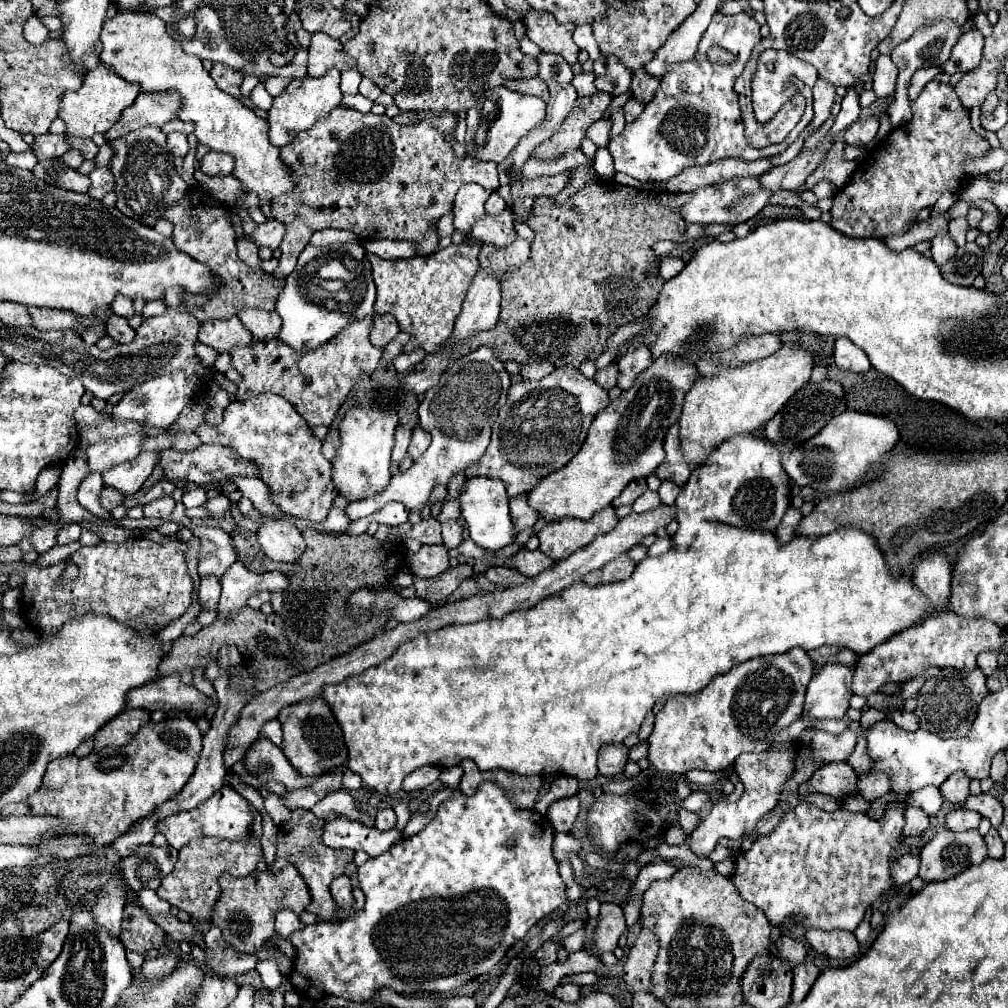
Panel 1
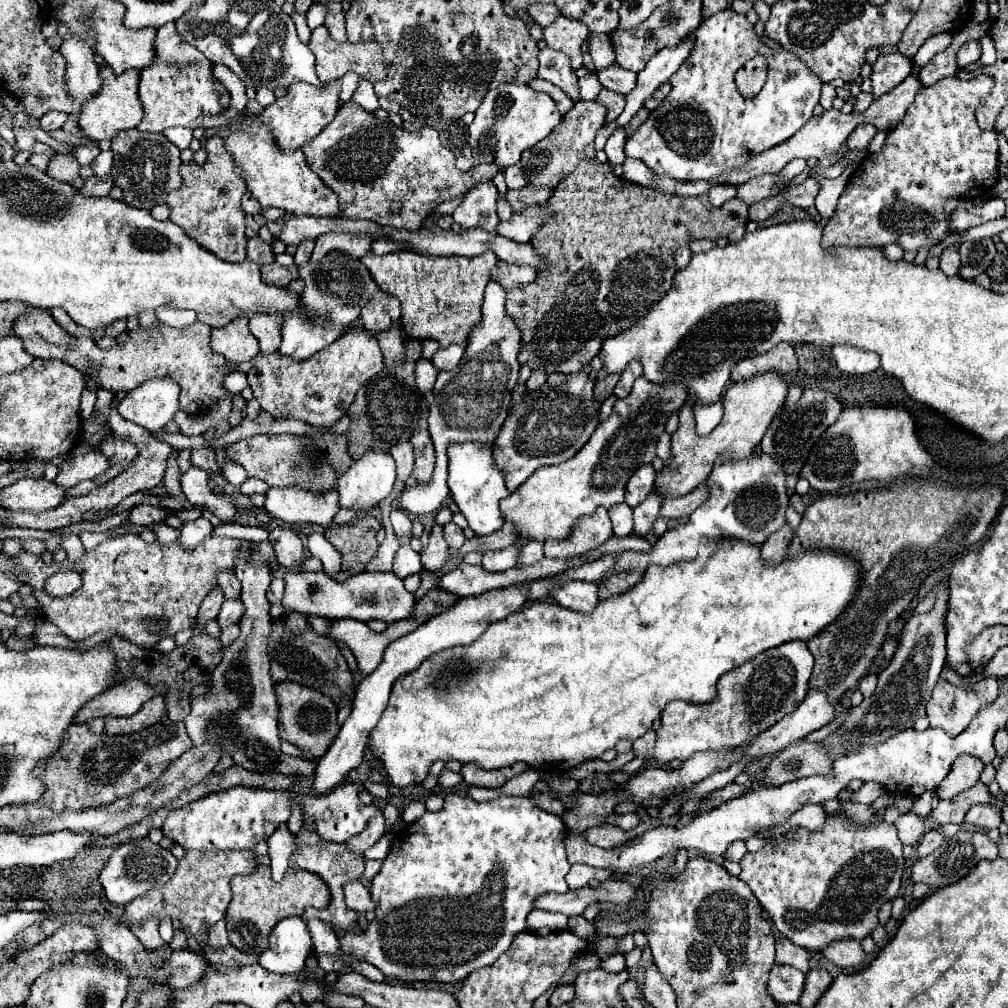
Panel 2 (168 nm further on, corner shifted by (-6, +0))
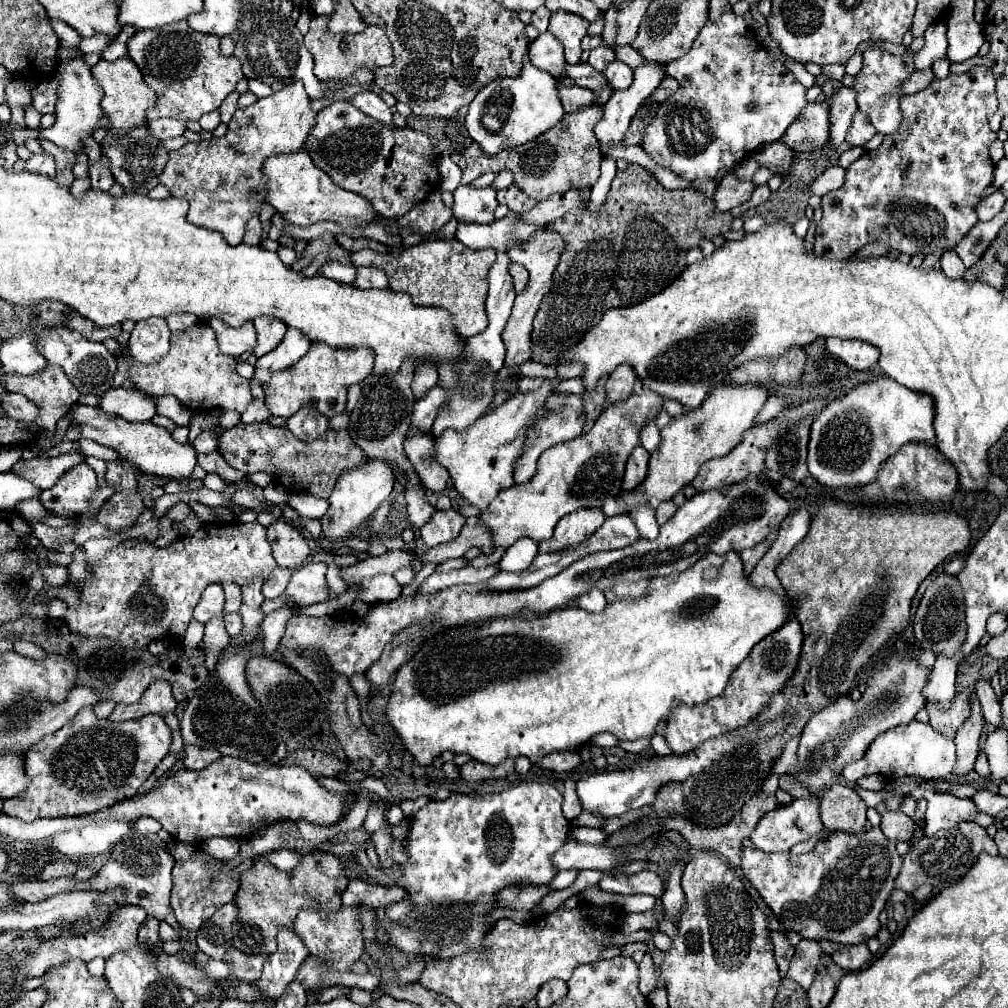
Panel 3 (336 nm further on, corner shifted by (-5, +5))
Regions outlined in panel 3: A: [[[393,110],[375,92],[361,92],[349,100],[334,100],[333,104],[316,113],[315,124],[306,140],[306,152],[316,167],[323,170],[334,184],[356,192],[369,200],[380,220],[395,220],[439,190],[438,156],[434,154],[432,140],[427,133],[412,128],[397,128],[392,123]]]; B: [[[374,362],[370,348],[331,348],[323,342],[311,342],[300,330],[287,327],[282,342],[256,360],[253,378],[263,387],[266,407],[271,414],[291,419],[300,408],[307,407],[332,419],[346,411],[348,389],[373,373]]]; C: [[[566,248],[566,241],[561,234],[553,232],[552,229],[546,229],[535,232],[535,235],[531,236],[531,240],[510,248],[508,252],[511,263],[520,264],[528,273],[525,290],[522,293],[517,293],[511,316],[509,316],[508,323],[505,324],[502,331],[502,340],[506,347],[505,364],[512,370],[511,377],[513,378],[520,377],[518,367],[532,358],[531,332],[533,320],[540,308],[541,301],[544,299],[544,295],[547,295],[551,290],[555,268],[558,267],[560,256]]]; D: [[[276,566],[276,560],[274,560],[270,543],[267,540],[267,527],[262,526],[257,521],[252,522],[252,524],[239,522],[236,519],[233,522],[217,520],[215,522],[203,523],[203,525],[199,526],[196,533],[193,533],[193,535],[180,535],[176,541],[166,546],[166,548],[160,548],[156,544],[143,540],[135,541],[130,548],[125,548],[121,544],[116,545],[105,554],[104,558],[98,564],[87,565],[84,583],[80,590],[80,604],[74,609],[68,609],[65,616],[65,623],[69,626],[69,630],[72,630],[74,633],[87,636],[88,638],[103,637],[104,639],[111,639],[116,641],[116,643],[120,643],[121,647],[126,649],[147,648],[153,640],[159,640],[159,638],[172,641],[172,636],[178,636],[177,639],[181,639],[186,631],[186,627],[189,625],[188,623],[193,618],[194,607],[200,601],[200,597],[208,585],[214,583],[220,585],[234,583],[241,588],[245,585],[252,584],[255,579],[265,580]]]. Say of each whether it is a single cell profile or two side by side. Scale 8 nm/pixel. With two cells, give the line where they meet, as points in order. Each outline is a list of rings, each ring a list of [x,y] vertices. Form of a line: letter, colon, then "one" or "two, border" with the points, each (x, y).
A: two, border (348, 101), (372, 118), (390, 127), (394, 127)
B: two, border (313, 342), (307, 351), (293, 364), (285, 369), (274, 372), (263, 386)
C: one
D: one

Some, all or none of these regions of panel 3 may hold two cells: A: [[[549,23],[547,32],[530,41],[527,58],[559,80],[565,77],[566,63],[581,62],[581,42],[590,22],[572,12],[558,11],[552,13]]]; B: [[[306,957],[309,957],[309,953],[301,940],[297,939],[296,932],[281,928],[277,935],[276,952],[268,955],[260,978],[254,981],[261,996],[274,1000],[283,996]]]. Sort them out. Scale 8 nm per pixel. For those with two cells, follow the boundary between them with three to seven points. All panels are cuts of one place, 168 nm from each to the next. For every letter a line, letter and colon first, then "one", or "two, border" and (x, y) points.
A: two, border (548, 31), (562, 46), (566, 62)
B: one

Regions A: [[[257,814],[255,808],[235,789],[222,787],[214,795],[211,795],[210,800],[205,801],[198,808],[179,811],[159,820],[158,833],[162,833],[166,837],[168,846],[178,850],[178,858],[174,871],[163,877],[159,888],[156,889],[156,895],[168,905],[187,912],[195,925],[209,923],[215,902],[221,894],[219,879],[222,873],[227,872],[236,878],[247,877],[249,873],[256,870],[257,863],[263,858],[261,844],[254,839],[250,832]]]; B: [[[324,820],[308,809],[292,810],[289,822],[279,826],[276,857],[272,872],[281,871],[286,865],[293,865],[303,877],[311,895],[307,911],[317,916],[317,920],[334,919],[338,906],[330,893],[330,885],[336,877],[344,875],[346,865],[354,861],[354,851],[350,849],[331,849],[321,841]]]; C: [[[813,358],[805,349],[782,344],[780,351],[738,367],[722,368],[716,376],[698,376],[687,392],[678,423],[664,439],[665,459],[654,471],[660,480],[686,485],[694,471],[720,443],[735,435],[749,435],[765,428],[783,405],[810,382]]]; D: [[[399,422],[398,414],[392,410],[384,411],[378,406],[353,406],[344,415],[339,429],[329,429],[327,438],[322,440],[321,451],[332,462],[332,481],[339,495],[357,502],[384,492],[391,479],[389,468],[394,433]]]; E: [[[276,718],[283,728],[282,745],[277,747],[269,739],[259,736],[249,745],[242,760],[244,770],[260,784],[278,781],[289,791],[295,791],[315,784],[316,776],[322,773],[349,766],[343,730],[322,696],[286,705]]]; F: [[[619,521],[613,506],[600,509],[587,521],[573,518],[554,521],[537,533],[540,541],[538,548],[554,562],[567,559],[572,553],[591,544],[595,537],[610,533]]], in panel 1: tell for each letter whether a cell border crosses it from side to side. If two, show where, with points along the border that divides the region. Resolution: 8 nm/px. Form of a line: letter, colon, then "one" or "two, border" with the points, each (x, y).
A: two, border (250, 833), (236, 841), (220, 839), (217, 836), (195, 837), (178, 850)
B: one
C: two, border (678, 423), (678, 438), (682, 455), (688, 462), (698, 465)
D: two, border (339, 429), (339, 446), (336, 449), (332, 462)
E: two, border (280, 747), (288, 762), (298, 772), (304, 775), (315, 776)
F: one

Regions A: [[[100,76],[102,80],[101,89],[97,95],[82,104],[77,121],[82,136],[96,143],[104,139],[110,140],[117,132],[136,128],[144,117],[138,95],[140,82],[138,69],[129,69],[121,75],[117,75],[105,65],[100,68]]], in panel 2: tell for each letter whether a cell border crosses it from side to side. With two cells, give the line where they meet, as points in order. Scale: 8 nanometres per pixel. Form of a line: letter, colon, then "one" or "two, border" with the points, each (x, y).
A: one

